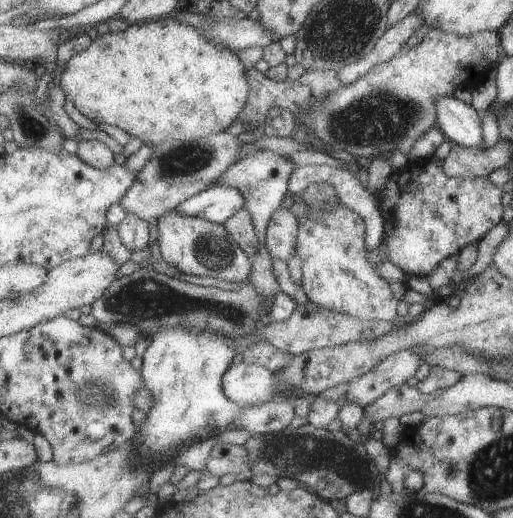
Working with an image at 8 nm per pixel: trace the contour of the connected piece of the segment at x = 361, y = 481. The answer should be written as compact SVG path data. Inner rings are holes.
M308 422L297 429L290 426L280 432L253 435L245 442L244 446L249 452L252 473L266 473L278 479L292 477L298 479L302 484L306 482L313 492L325 501L342 500L342 498L353 495L356 491L376 488L376 485L380 484L380 480L382 480L381 470L377 462L370 458L365 442L357 443L352 441L340 429L329 431Z

